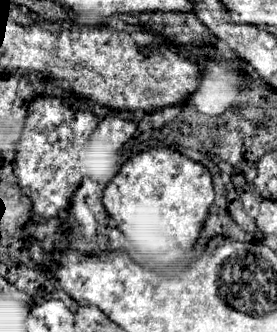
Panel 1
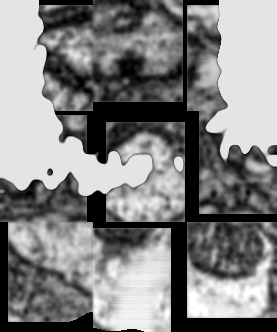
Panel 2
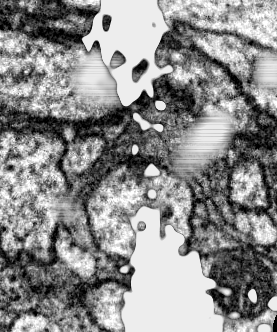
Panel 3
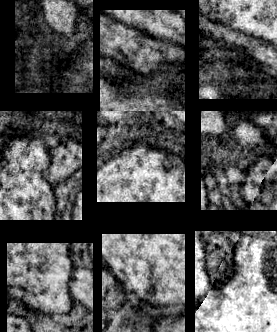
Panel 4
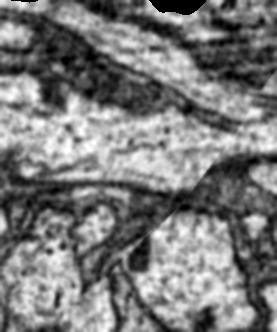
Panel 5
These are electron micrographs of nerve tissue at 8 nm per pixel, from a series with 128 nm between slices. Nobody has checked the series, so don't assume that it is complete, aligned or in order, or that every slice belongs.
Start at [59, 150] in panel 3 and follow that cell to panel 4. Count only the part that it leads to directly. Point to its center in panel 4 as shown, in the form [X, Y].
[13, 214]

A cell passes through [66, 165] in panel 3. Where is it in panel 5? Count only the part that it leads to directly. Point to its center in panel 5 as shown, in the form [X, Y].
[98, 224]

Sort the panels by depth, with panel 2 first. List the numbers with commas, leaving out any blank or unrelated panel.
2, 1, 3, 4, 5

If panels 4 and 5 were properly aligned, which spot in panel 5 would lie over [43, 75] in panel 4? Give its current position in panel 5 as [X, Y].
[41, 156]

